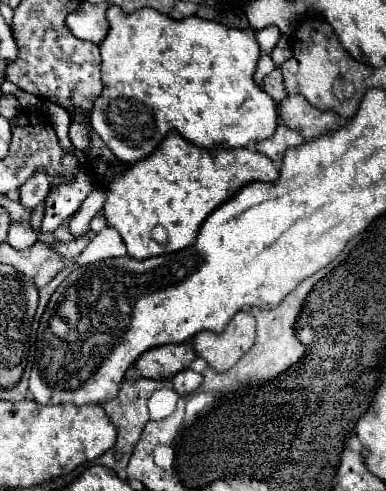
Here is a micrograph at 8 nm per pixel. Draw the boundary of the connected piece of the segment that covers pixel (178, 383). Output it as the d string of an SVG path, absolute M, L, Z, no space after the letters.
M188 369L188 371L180 371L178 375L174 375L172 379L172 387L176 389L178 395L190 395L194 393L198 387L202 385L202 375Z

